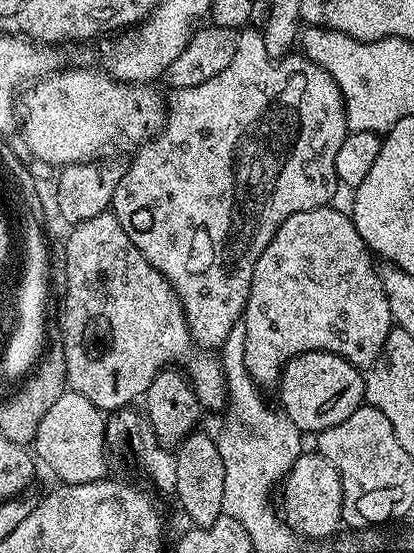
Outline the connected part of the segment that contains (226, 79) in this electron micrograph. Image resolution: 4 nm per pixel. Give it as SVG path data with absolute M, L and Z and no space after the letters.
M247 26L237 33L236 54L232 54L232 62L216 78L208 78L208 82L200 82L200 86L188 86L171 91L168 96L168 111L166 122L161 132L147 139L141 145L138 157L129 165L125 165L120 182L110 199L110 208L114 216L124 226L128 238L164 274L164 278L174 287L182 309L186 311L186 321L190 327L190 336L200 348L207 350L221 349L224 338L232 330L232 326L240 323L243 312L246 311L246 299L252 286L252 270L256 270L256 262L260 254L272 242L276 230L292 214L300 214L304 210L316 210L327 207L334 196L334 191L340 188L336 172L336 154L344 142L348 127L346 124L345 98L333 77L319 65L316 65L303 54L287 54L281 59L274 59L268 54L261 31L254 26Z

